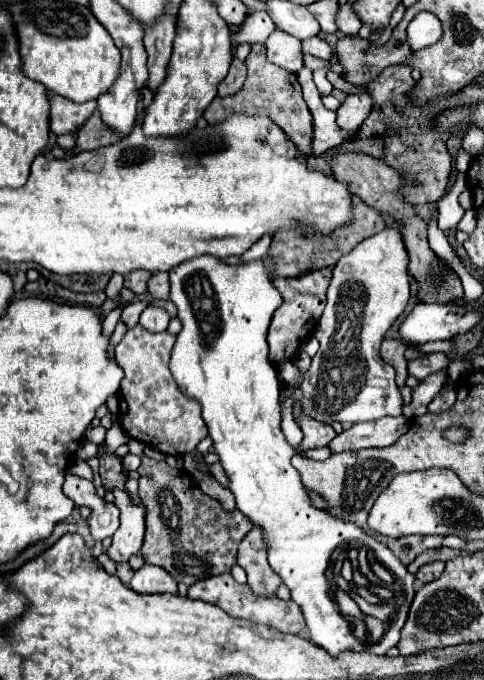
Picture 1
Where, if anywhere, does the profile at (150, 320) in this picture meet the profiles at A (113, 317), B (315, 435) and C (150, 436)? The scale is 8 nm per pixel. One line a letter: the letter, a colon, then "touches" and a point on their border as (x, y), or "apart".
A: apart
B: apart
C: touches (150, 330)

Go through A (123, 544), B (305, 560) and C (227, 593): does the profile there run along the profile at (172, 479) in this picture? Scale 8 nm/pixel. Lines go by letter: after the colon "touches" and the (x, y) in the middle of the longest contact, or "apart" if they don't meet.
A: touches (144, 522)
B: touches (245, 516)
C: touches (209, 577)

